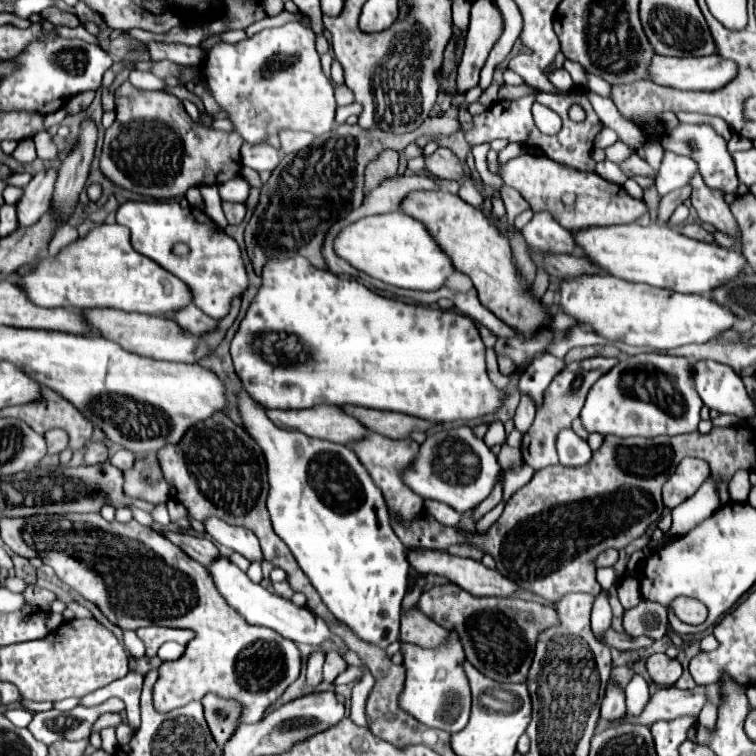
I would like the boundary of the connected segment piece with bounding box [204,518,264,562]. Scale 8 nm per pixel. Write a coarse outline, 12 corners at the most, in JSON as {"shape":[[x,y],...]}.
{"shape":[[208,518],[208,536],[246,556],[264,560],[254,532]]}

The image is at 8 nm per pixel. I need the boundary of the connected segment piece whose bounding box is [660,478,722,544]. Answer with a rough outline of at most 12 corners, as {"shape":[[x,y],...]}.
{"shape":[[708,478],[690,500],[672,510],[672,528],[660,542],[686,534],[720,506]]}

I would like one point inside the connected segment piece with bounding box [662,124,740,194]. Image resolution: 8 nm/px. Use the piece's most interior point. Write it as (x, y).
(703, 144)

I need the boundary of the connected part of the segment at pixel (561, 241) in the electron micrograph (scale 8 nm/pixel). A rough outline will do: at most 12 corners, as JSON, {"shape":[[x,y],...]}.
{"shape":[[550,214],[522,228],[532,250],[572,254],[574,240]]}

